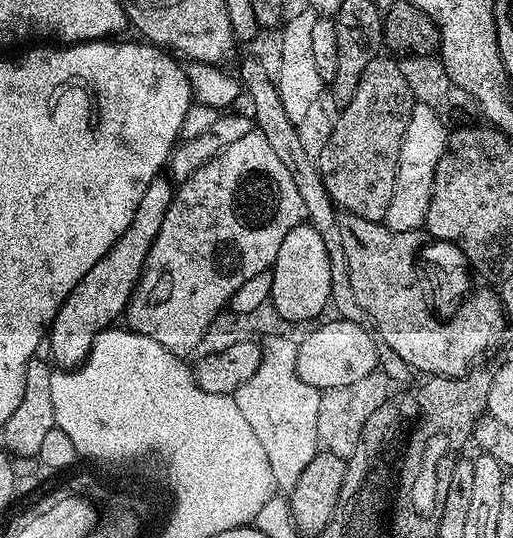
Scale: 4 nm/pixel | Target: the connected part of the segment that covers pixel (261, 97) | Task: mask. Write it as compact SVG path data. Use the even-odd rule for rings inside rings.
M247 58L237 69L237 77L242 89L251 97L251 106L255 109L253 122L260 134L269 140L273 147L273 152L277 152L277 157L281 159L281 164L285 164L285 169L289 171L289 176L293 176L293 184L297 184L297 192L301 196L303 213L306 221L315 226L317 232L325 242L325 248L329 254L329 269L332 276L332 288L330 305L334 308L340 319L345 322L358 322L360 324L368 321L367 313L357 304L357 295L353 293L353 284L349 284L349 264L345 260L345 248L341 248L341 228L339 227L339 214L337 207L332 202L329 192L323 183L323 176L319 172L316 159L307 155L307 150L303 147L303 138L298 134L296 123L285 116L285 108L281 104L278 85L267 75L267 70L255 58Z

